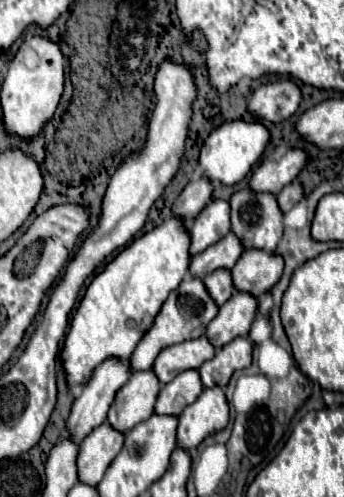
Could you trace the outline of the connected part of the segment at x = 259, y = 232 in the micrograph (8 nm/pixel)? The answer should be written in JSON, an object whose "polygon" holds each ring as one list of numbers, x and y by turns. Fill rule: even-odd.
{"polygon":[[251,189,237,191,231,197,231,231,239,237,243,249,263,249,275,253,279,239,283,237,283,213,271,193,253,193]]}

